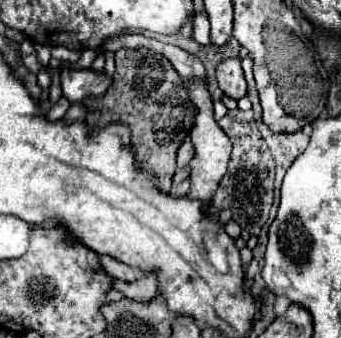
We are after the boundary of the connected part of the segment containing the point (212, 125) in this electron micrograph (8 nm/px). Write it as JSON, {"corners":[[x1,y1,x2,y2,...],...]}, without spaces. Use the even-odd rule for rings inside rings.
{"corners":[[193,80,193,82,187,82,187,88,189,88,189,96,191,96,191,102,197,106,197,112,195,112,195,122,193,122,193,128,189,132,189,138,195,146,195,158,191,160,191,190,189,190,189,198,193,200,201,200,203,204,209,206,215,190,217,190,217,184,219,180,225,176,227,172,227,164,229,164,229,156,231,156,231,142,227,140,225,132,219,128,219,124,215,122,213,118,213,102,211,102,211,94,209,90,203,86,203,82,199,80]]}

